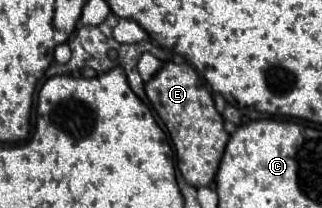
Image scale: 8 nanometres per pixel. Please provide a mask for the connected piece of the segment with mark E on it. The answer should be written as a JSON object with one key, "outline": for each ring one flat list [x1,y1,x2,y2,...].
{"outline":[[172,61,164,63,162,69,146,83,144,89,146,89,146,97,150,99,152,107,156,109,156,113,160,115,160,119,164,121,170,133,178,157,178,169,184,175,186,183,194,187,210,185,216,177,224,147,230,137,224,131,222,115,214,109,210,91,206,87,202,91,200,79,190,65,186,63,176,65]]}

